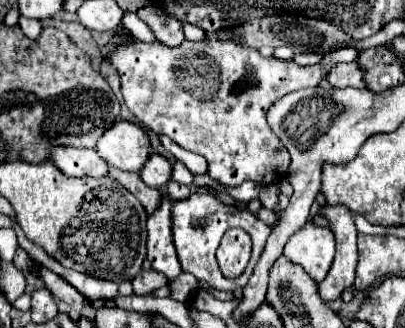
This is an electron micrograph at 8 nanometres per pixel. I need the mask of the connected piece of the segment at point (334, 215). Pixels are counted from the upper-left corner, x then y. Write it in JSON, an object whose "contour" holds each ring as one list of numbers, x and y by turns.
{"contour":[[343,205,321,207,321,217,329,221,329,229,335,235,337,251,327,277,319,283,323,301,335,301,347,287,353,285,357,267,357,229,353,213]]}

